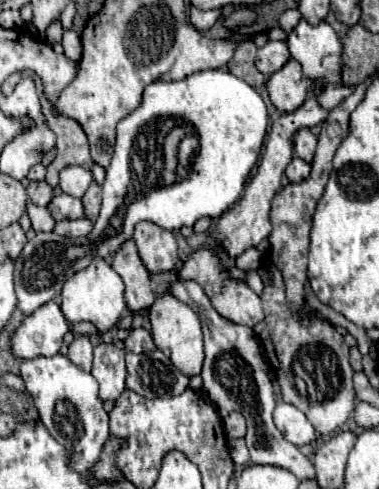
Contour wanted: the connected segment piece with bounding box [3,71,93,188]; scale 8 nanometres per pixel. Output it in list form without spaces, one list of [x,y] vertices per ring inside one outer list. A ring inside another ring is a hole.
[[[25,71],[9,76],[3,82],[3,94],[7,90],[13,90],[24,76],[30,76],[34,79],[46,123],[57,134],[57,156],[55,156],[55,162],[49,164],[49,168],[47,168],[47,184],[55,188],[57,186],[57,174],[65,166],[71,166],[71,164],[93,170],[93,160],[89,156],[89,142],[87,142],[87,136],[85,136],[81,124],[73,118],[53,115],[51,103],[45,96],[43,84],[34,72]]]

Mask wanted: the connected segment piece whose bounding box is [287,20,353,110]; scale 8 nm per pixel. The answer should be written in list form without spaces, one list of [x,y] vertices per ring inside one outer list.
[[[301,20],[295,26],[295,30],[289,34],[287,44],[289,44],[291,58],[303,66],[303,76],[319,86],[317,102],[325,110],[333,110],[341,100],[345,100],[353,92],[353,88],[347,88],[341,80],[341,70],[343,70],[341,50],[343,50],[343,46],[339,42],[337,32],[327,22],[321,22],[319,26],[309,26],[305,20]]]

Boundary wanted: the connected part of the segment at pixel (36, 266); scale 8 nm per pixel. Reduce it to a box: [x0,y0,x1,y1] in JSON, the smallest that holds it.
[15,68,267,316]

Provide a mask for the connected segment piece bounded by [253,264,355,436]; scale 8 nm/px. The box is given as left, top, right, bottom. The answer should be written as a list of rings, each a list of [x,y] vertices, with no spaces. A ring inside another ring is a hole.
[[[267,264],[267,270],[273,276],[273,284],[265,286],[265,292],[261,296],[265,320],[259,322],[253,332],[261,340],[265,358],[277,376],[283,402],[297,406],[309,418],[309,422],[313,422],[313,428],[327,436],[343,428],[351,410],[355,408],[349,346],[345,344],[343,336],[323,320],[299,324],[289,310],[281,272],[273,264]]]

